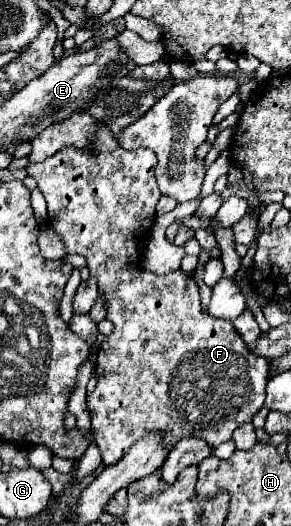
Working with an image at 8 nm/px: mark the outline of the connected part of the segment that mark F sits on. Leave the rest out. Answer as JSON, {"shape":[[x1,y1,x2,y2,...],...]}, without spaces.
{"shape":[[97,124,97,130,93,132,93,144,91,148,61,148,57,150,53,156,45,158,39,164,29,164,27,166,27,174,33,176,37,180,37,188,43,192,45,200,47,200,47,212,49,212,49,224,55,230,55,234,63,240,67,254,81,254,87,260,87,268,91,272,91,276,95,276,99,280,99,294,101,300,105,304,107,310,107,320,113,322,113,332,103,340,99,352,97,352,97,366,95,366,95,374,97,374,97,388,93,394,87,396,87,406,93,412,91,418,91,432,95,438,95,444,101,450,101,458,103,462,109,464,117,464,133,444,137,444,137,440,141,440,141,436,149,436,153,432,159,432,163,436,163,446,167,446,169,450,173,448,173,444,177,444,177,440,183,440,185,436,197,436,201,440,205,440,211,448,217,448,221,442,231,440,233,430,243,424,243,422,251,422,253,414,263,408,265,402,265,386,269,380,269,360,263,356,255,356,247,344,241,340,241,336,237,336,233,322,227,320,217,320,209,314,203,312,201,308,201,300,199,300,199,286,195,284,195,280,191,276,187,276,181,270,173,270,171,274,165,276,157,276,149,270,143,268,143,246,147,242,151,224,155,220,155,206,161,198,161,192,157,188,157,180,155,180,155,166,157,166,157,156,151,150,145,148,137,148,137,150,123,150,111,136,109,126,107,124]]}

